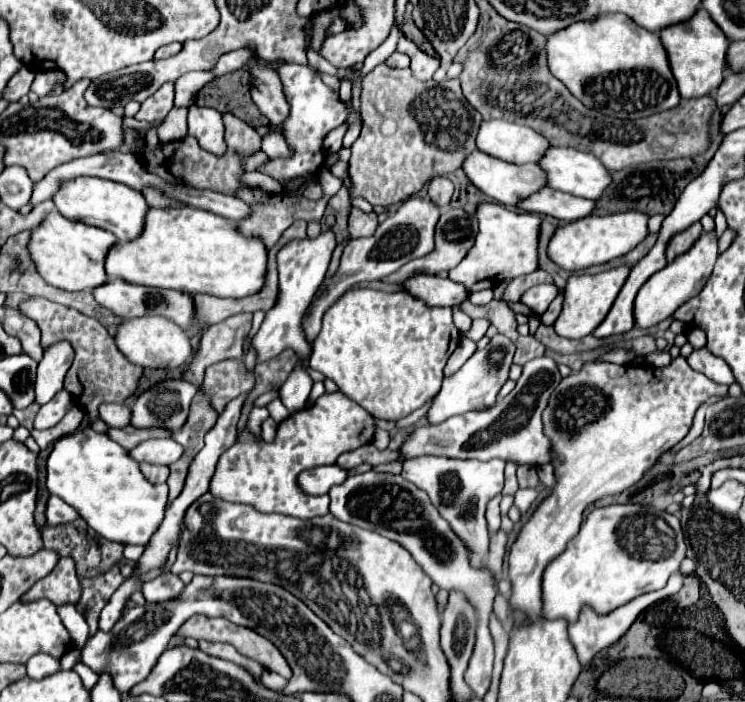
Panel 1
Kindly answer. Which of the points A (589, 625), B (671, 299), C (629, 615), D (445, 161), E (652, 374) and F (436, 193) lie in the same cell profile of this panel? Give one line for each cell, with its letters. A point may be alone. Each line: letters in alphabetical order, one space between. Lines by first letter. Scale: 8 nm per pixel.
A C
B
D
E
F

